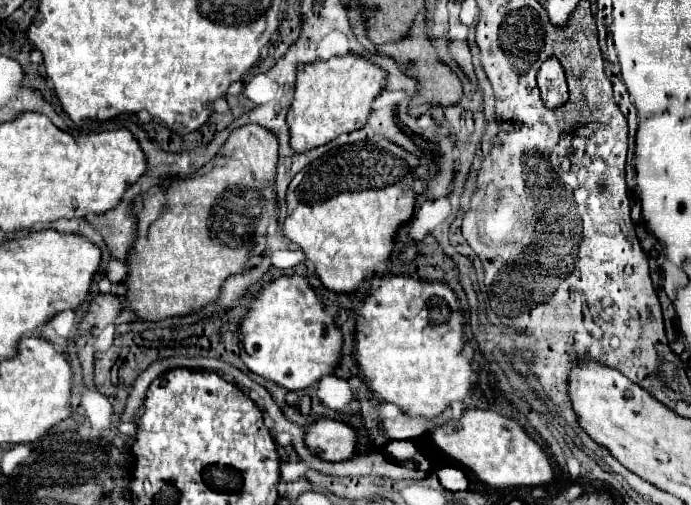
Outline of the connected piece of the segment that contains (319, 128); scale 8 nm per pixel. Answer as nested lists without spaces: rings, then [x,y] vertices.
[[[354,53],[344,57],[330,57],[328,61],[308,63],[298,69],[296,93],[288,113],[292,149],[298,153],[310,151],[342,133],[350,133],[366,125],[372,113],[372,103],[382,93],[386,77],[388,73],[382,67]]]

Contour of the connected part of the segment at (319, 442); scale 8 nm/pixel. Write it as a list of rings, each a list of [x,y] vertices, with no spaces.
[[[322,419],[308,427],[306,443],[312,453],[326,461],[346,461],[356,453],[358,431],[342,421]]]

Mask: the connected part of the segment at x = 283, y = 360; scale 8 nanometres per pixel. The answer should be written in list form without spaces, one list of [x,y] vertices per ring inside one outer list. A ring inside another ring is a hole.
[[[290,275],[290,277],[278,277],[274,279],[266,289],[260,291],[260,295],[252,301],[252,307],[248,309],[242,325],[242,361],[250,371],[256,375],[274,381],[290,391],[302,391],[314,383],[318,383],[324,375],[334,373],[340,359],[342,359],[342,331],[334,323],[334,319],[324,311],[314,287],[308,283],[306,277]]]

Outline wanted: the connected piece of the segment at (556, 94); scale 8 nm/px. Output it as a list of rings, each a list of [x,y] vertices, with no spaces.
[[[548,59],[538,71],[538,87],[548,109],[556,109],[568,101],[568,87],[564,69],[558,59]]]

